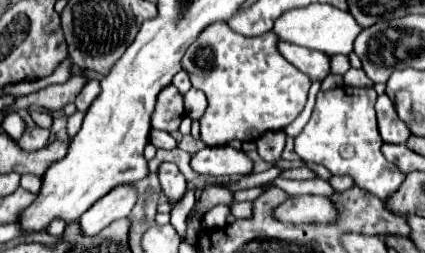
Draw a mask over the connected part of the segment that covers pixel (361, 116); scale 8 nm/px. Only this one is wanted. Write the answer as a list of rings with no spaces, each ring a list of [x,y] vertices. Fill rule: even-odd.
[[[336,87],[320,91],[308,125],[294,141],[294,151],[302,161],[324,165],[332,175],[350,175],[356,185],[378,195],[382,201],[388,199],[404,183],[406,175],[380,153],[380,133],[376,125],[376,91],[374,87]]]

